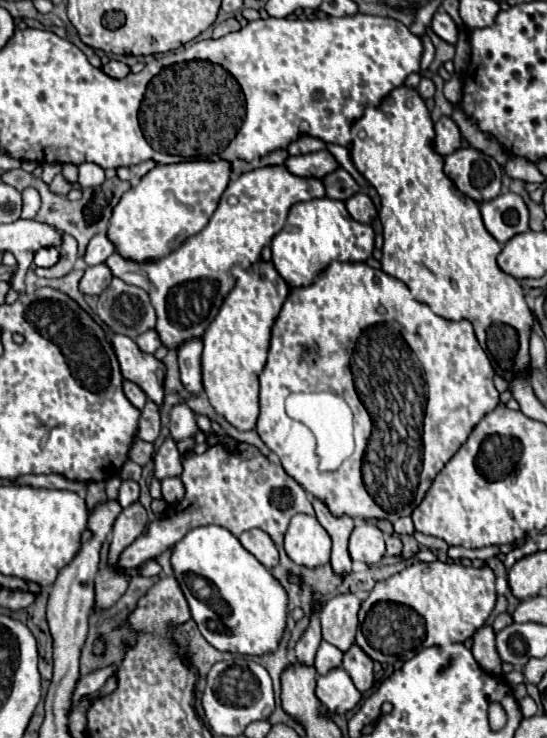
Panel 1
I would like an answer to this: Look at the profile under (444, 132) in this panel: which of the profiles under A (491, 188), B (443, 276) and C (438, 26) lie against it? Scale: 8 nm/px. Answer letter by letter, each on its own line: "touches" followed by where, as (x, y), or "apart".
A: touches (452, 152)
B: touches (434, 140)
C: apart

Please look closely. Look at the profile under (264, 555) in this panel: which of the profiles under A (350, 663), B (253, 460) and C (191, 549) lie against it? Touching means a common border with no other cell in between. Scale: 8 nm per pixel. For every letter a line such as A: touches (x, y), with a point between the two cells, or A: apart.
A: apart
B: touches (262, 531)
C: touches (252, 555)

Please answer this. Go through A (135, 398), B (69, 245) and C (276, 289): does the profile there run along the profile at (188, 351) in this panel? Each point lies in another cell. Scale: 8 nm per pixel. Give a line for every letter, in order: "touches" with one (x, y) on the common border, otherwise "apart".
A: apart
B: apart
C: touches (201, 365)

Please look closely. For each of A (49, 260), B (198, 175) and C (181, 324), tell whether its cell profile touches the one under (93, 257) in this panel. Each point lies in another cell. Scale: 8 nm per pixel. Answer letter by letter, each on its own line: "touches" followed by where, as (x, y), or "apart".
A: apart
B: touches (111, 241)
C: touches (110, 256)

